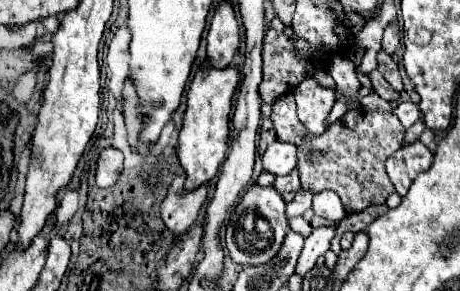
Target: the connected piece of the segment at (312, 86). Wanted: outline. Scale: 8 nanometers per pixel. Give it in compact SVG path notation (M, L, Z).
M308 71L304 81L294 89L298 119L308 127L312 135L320 135L326 129L326 119L334 105L334 91L322 87L316 77Z

